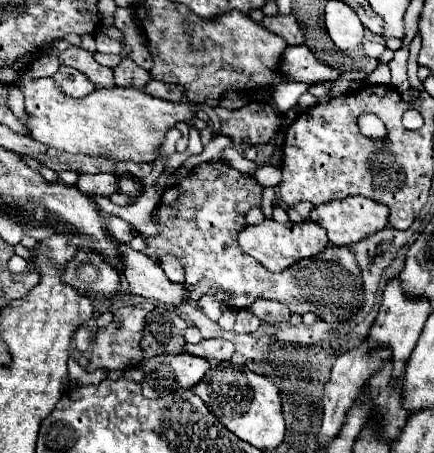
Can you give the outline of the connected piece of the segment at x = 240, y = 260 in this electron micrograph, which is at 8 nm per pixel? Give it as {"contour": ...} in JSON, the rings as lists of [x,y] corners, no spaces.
{"contour":[[[206,162],[180,179],[175,203],[160,204],[150,222],[158,228],[156,236],[144,236],[146,256],[176,256],[186,272],[184,286],[188,300],[198,302],[202,296],[214,296],[230,308],[246,308],[254,298],[270,298],[284,302],[292,312],[314,312],[326,322],[342,322],[354,316],[362,306],[362,276],[354,254],[342,248],[326,248],[324,252],[300,260],[282,272],[266,270],[258,260],[242,252],[238,232],[244,228],[246,212],[260,204],[262,186],[252,176],[244,176],[226,162]]]}

